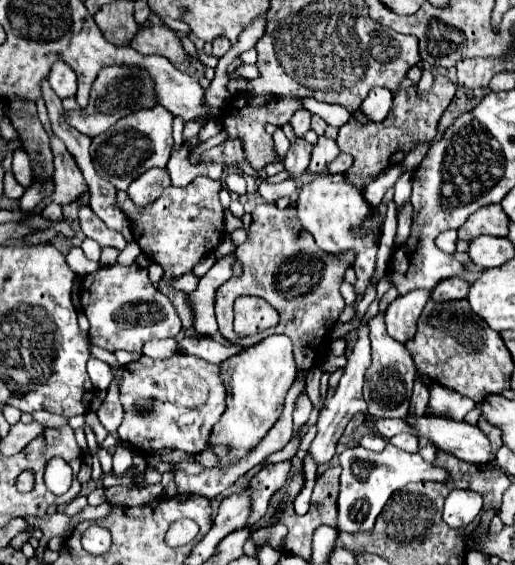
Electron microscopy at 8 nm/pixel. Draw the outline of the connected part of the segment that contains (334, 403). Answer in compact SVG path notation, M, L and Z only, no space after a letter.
M362 327L360 333L358 333L358 341L354 345L354 353L348 357L348 363L344 367L344 375L342 375L342 379L338 383L338 389L336 389L334 397L328 399L324 409L320 411L320 419L316 423L318 425L318 433L316 433L316 439L312 441L312 445L308 449L312 453L312 457L316 459L316 463L330 463L330 459L336 453L336 443L338 443L340 435L344 433L344 429L346 429L346 425L348 425L348 421L352 417L358 417L358 415L368 417L368 405L366 405L366 401L362 397L362 385L364 385L364 373L366 373L370 363L372 363L372 359L370 359L368 327Z

